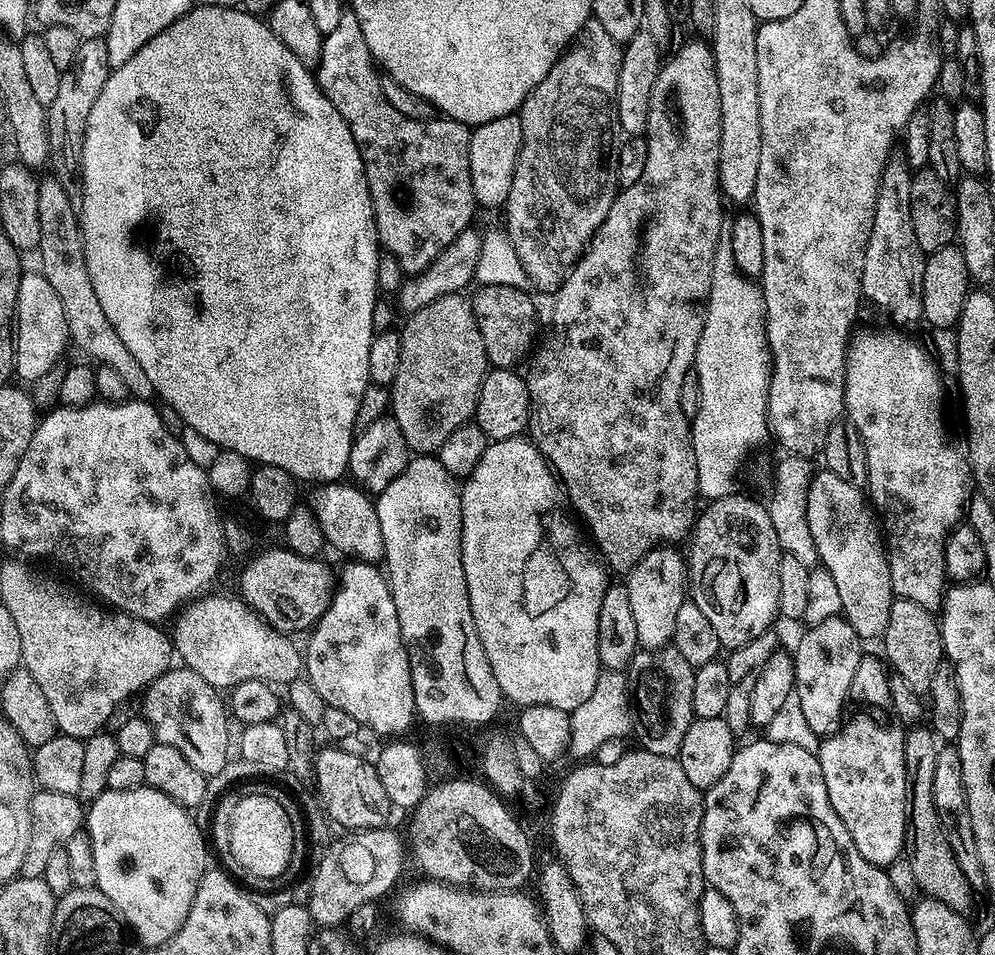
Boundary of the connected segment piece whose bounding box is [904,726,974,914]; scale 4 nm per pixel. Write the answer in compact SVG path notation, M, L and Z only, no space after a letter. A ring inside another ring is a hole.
M912 726L904 734L904 765L906 766L906 810L908 821L904 831L906 858L914 869L914 878L918 878L918 886L924 896L933 896L938 902L946 902L955 912L971 913L974 890L966 882L966 876L954 859L954 850L946 842L946 834L942 834L942 822L938 822L938 810L934 810L934 762L938 751L938 737L931 727Z

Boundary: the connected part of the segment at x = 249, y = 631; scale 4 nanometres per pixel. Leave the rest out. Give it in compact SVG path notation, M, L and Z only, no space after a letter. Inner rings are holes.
M201 595L175 617L174 652L183 667L202 674L217 690L230 690L242 682L264 680L286 686L305 673L303 651L285 633L267 626L243 599Z

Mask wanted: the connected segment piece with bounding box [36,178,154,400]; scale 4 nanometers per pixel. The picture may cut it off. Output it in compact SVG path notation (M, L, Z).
M43 179L38 192L38 226L41 237L37 255L40 256L40 271L53 287L62 301L63 312L68 322L69 339L88 356L94 358L99 365L112 366L122 380L129 393L135 399L151 399L154 394L150 378L144 373L142 366L135 361L134 354L123 345L122 338L115 333L114 326L106 319L106 314L99 305L98 294L95 293L86 266L83 236L80 233L77 211L70 206L70 200L56 179Z

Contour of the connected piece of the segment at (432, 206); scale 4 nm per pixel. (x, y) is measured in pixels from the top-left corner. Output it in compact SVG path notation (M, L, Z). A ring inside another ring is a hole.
M350 10L344 12L335 30L323 33L321 58L314 69L314 75L317 84L327 95L328 101L336 107L338 114L342 114L346 126L350 126L350 134L354 134L354 142L358 142L358 150L362 154L366 182L374 206L376 235L383 251L387 255L389 252L408 271L406 272L408 274L426 271L435 259L473 223L472 215L478 212L474 186L470 182L472 134L469 125L459 124L458 121L447 118L415 120L406 118L406 114L398 114L398 110L394 110L394 106L386 102L386 94L382 94L382 86L378 86L380 72L374 65L370 50L366 46L362 26L358 26L358 18Z

